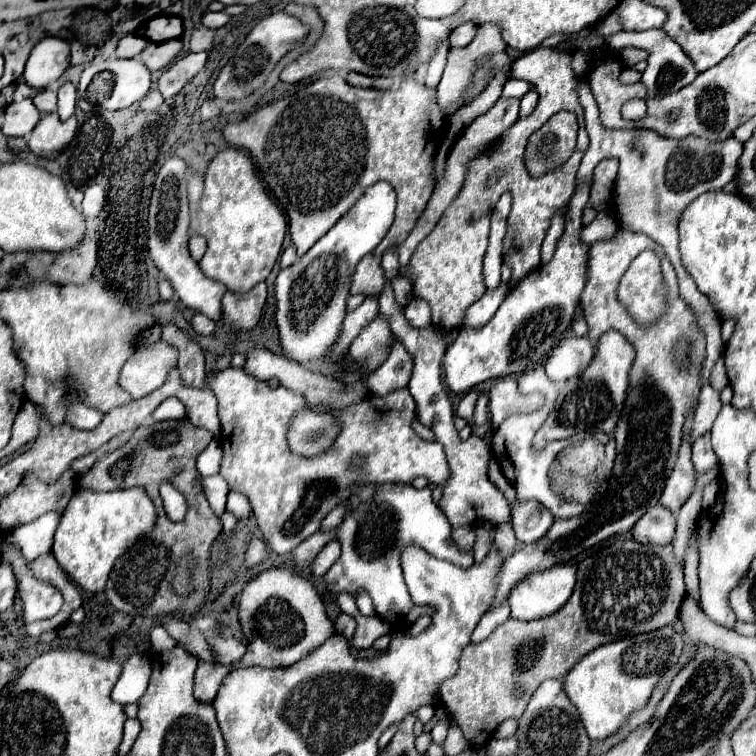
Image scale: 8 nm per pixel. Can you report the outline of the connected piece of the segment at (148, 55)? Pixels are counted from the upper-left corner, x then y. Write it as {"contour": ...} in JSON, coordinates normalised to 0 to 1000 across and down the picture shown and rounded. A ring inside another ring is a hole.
{"contour":[[[224,52],[224,54],[213,54],[213,57],[194,54],[194,62],[189,65],[189,70],[184,75],[197,94],[210,94],[210,91],[221,89],[237,73],[239,62],[242,62],[239,52]]]}

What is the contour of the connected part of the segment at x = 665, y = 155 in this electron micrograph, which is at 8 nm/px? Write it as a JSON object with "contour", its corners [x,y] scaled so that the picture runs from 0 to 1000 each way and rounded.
{"contour":[[[779,157],[776,176],[779,176],[779,197],[771,205],[763,239],[782,237],[782,229],[787,218],[800,210],[800,208],[816,208],[819,210],[819,229],[816,229],[816,245],[824,245],[824,253],[813,253],[819,258],[819,306],[845,306],[858,311],[864,319],[877,324],[882,340],[888,343],[896,369],[898,369],[898,388],[901,393],[917,406],[919,422],[925,433],[935,443],[935,475],[930,483],[930,509],[927,509],[927,522],[925,522],[925,538],[919,544],[917,554],[917,570],[914,570],[914,586],[935,573],[940,567],[940,560],[946,557],[946,549],[954,541],[951,530],[951,517],[938,512],[938,491],[951,475],[956,464],[956,451],[954,451],[954,425],[946,417],[940,401],[935,401],[935,393],[925,388],[919,380],[919,372],[914,364],[909,364],[906,353],[901,351],[901,337],[898,337],[898,316],[896,316],[896,287],[909,269],[914,269],[919,261],[935,253],[951,253],[972,237],[978,226],[978,210],[983,205],[983,192],[964,181],[956,189],[938,189],[935,184],[925,181],[909,181],[909,184],[877,184],[866,173],[856,171],[803,171],[792,165],[792,157]]]}

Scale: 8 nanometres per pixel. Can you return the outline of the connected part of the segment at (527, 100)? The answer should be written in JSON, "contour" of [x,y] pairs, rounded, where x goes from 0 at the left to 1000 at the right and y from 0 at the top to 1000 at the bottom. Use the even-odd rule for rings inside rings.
{"contour":[[[702,118],[702,120],[689,131],[689,147],[687,147],[687,155],[694,155],[694,149],[708,147],[708,142],[710,142],[710,123]]]}

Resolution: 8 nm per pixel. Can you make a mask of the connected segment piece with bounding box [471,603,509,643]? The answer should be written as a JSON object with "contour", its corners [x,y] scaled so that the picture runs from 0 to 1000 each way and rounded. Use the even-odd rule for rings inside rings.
{"contour":[[[671,798],[647,806],[647,808],[636,816],[636,821],[634,821],[634,827],[628,829],[628,835],[623,837],[623,851],[636,851],[639,845],[644,845],[644,840],[649,840],[649,835],[657,829],[657,824],[665,824],[671,816],[673,816],[673,803],[671,803]]]}

